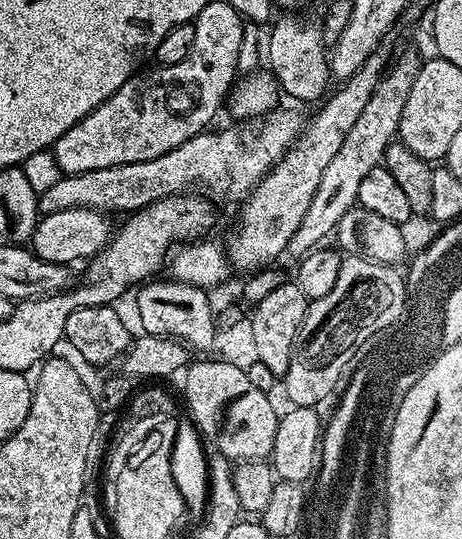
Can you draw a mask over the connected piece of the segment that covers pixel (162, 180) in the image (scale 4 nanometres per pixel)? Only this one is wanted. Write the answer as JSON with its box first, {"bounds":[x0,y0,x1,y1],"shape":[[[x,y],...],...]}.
{"bounds":[39,107,305,214],"shape":[[[277,107],[262,118],[233,123],[233,128],[220,128],[217,132],[212,132],[213,130],[199,132],[194,138],[182,142],[182,146],[174,146],[174,150],[158,154],[158,158],[150,158],[146,162],[106,166],[102,170],[83,172],[81,176],[61,175],[54,186],[39,197],[40,211],[47,214],[71,208],[95,208],[108,214],[113,214],[112,212],[131,214],[167,196],[188,194],[193,190],[208,198],[225,196],[228,200],[236,200],[235,202],[243,201],[253,186],[283,158],[286,150],[304,131],[305,117],[302,118],[298,113],[284,107]]]}

